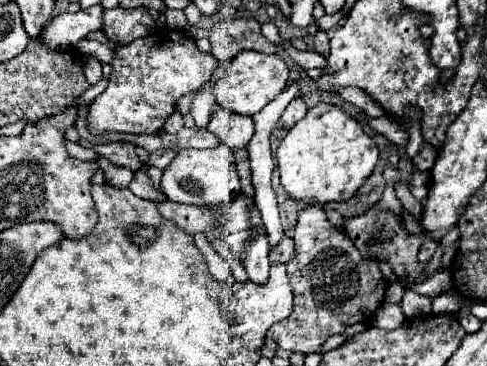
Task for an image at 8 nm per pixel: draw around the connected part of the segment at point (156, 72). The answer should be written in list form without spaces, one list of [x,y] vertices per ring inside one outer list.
[[[155,31],[131,45],[117,47],[111,61],[109,87],[91,103],[87,129],[91,135],[101,133],[157,133],[167,117],[175,113],[177,101],[207,83],[217,69],[213,53],[201,53],[195,39],[185,31]]]

